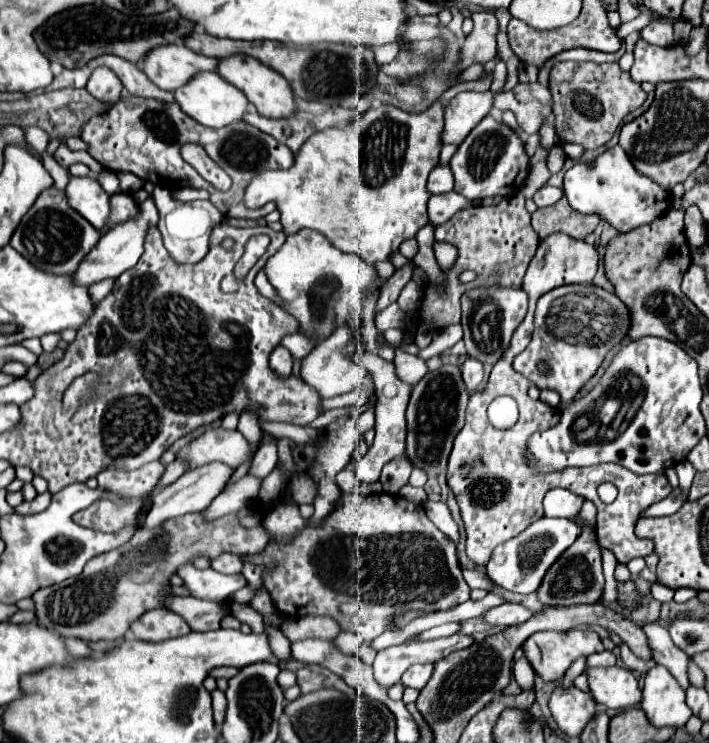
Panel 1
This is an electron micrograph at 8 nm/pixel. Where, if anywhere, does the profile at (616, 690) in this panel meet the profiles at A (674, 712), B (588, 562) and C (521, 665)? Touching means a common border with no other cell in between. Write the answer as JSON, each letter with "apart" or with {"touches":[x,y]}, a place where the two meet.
{"A":{"touches":[641,697]},"B":"apart","C":"apart"}

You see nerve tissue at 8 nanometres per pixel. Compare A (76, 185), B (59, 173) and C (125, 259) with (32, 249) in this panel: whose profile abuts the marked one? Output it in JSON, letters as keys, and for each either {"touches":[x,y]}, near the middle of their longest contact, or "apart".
{"A":{"touches":[80,213]},"B":{"touches":[58,187]},"C":{"touches":[87,254]}}

